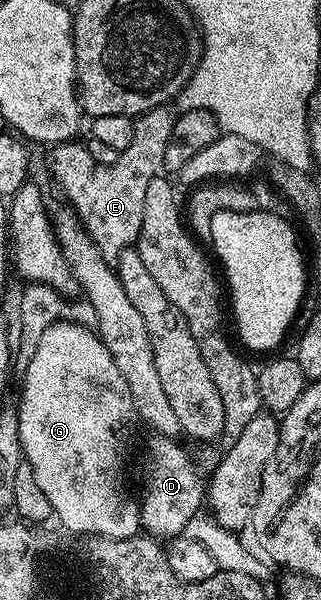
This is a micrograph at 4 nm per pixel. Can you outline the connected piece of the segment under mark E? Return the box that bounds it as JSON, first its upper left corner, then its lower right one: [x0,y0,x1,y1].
[52,104,178,260]

